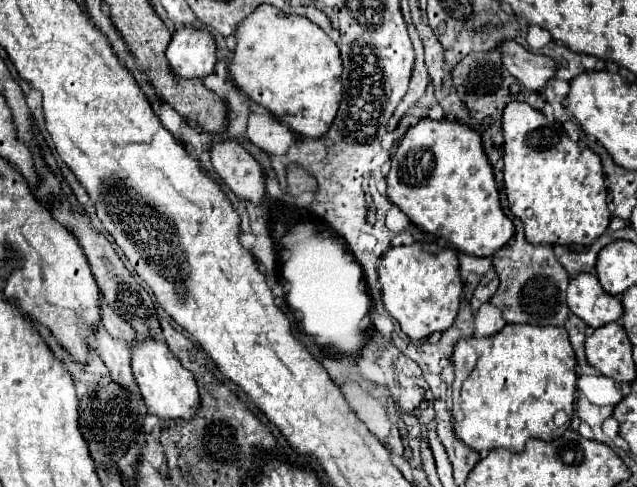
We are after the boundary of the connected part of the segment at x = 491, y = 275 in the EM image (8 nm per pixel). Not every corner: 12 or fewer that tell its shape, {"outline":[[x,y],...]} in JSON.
{"outline":[[491,266],[481,278],[475,294],[473,308],[477,310],[483,302],[491,300],[499,276]]}

